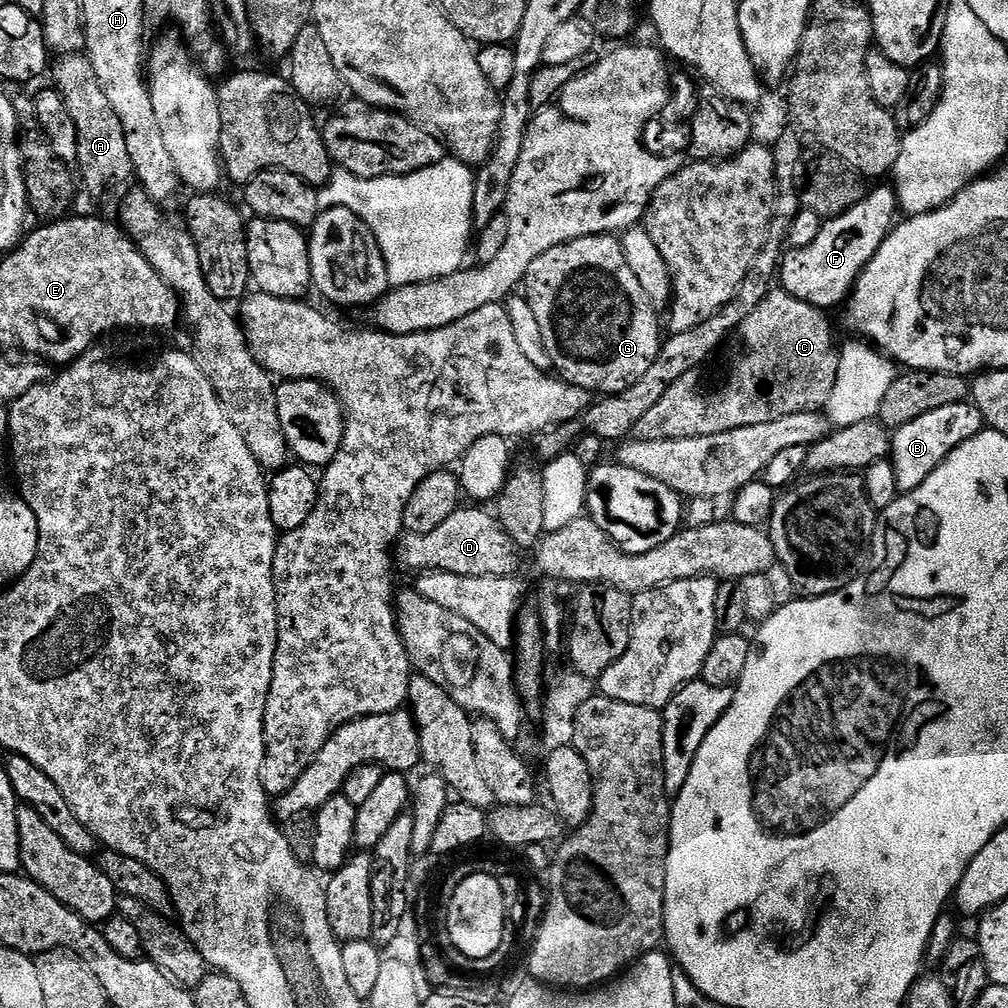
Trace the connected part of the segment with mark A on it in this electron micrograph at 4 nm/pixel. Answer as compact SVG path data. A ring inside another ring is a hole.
M64 54L55 61L50 76L53 76L54 87L62 94L62 102L66 102L66 110L70 110L70 118L74 118L74 126L78 130L78 154L76 164L82 184L94 195L100 196L119 184L133 179L130 150L126 150L126 134L122 130L122 122L118 122L118 114L114 114L114 106L110 106L110 98L106 98L106 90L102 90L102 82L98 82L98 74L94 74L94 66L84 54Z

